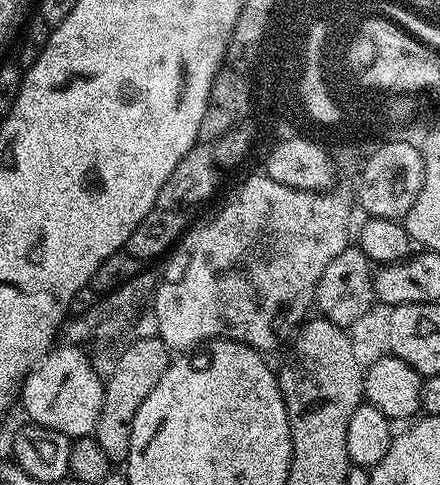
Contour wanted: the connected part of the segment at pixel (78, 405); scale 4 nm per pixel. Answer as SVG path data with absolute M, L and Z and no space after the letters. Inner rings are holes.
M57 345L37 366L21 387L19 403L28 415L28 422L37 423L54 431L58 437L69 435L70 440L92 435L99 421L99 409L103 409L105 385L97 376L93 363L77 345Z

